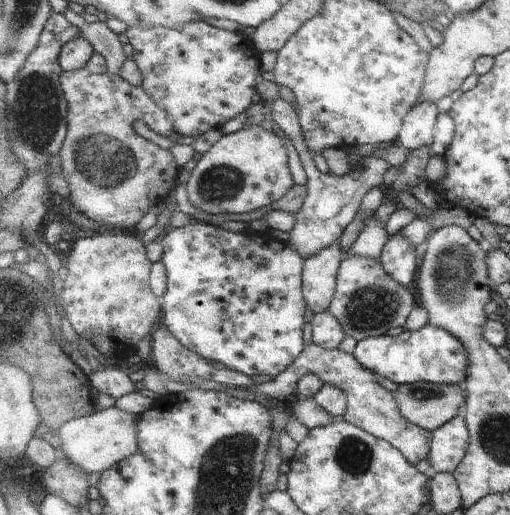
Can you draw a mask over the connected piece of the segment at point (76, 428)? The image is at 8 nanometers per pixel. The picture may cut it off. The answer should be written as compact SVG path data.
M114 406L73 419L60 428L59 438L63 441L60 453L64 453L64 456L87 474L94 471L101 474L138 451L137 423L138 415Z

